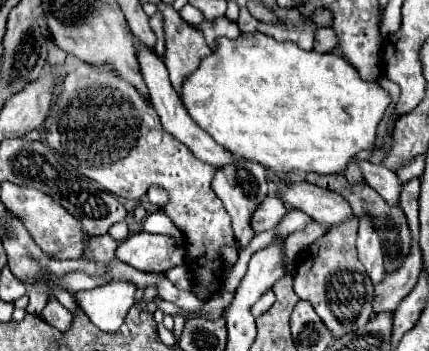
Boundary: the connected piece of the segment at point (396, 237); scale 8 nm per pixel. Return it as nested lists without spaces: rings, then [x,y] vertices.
[[[308,172],[306,174],[306,182],[310,184],[316,184],[316,186],[322,186],[322,188],[328,188],[332,192],[338,192],[342,198],[348,200],[348,204],[352,206],[352,212],[356,218],[362,218],[362,216],[370,216],[376,224],[376,232],[382,240],[382,250],[384,250],[384,266],[386,266],[386,272],[388,270],[394,270],[402,264],[402,258],[406,258],[408,250],[410,250],[410,230],[408,230],[408,224],[406,224],[406,216],[402,214],[402,208],[400,206],[390,206],[382,196],[378,196],[378,192],[374,192],[368,184],[360,182],[360,184],[350,184],[348,178],[344,174],[314,174],[314,172]]]

